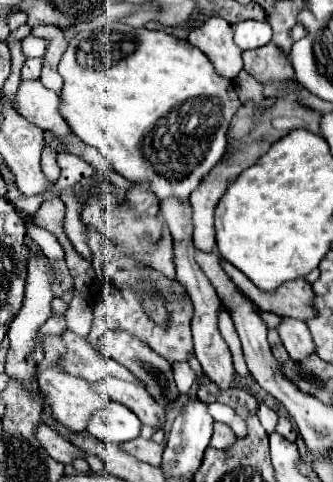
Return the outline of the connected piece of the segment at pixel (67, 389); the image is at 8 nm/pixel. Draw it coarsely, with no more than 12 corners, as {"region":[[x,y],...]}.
{"region":[[59,335],[41,341],[39,387],[55,419],[85,431],[109,403],[91,383],[63,373]]}

